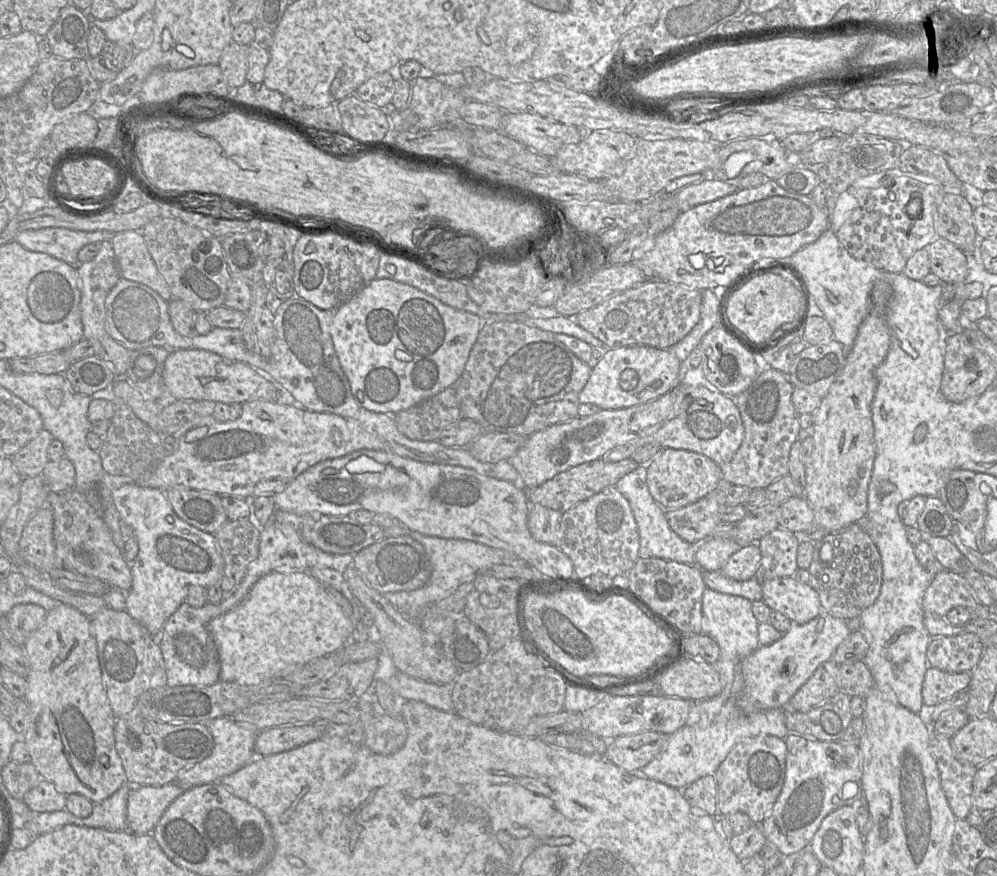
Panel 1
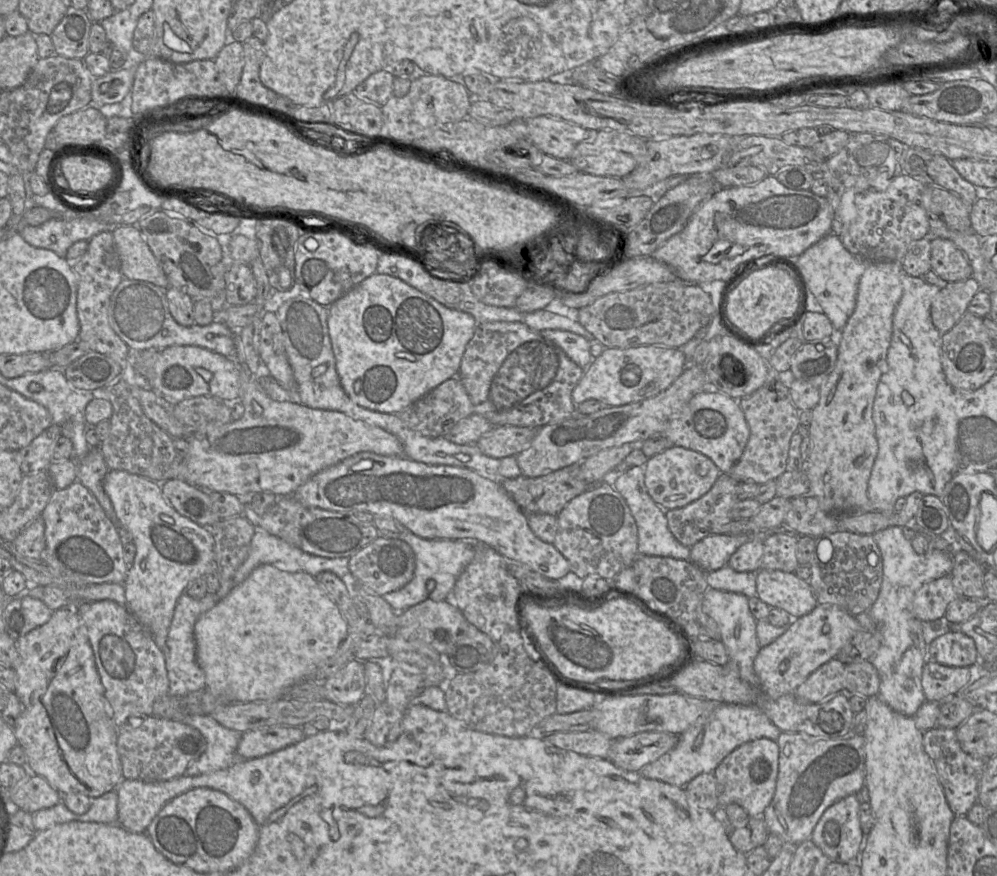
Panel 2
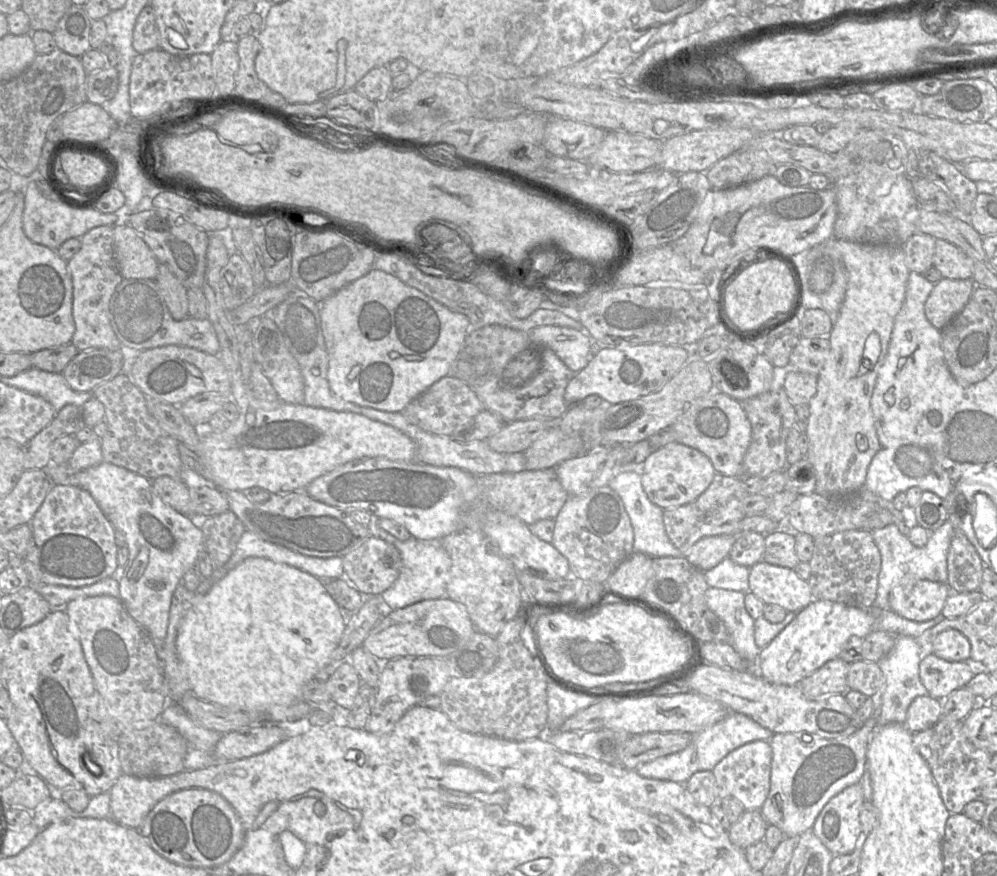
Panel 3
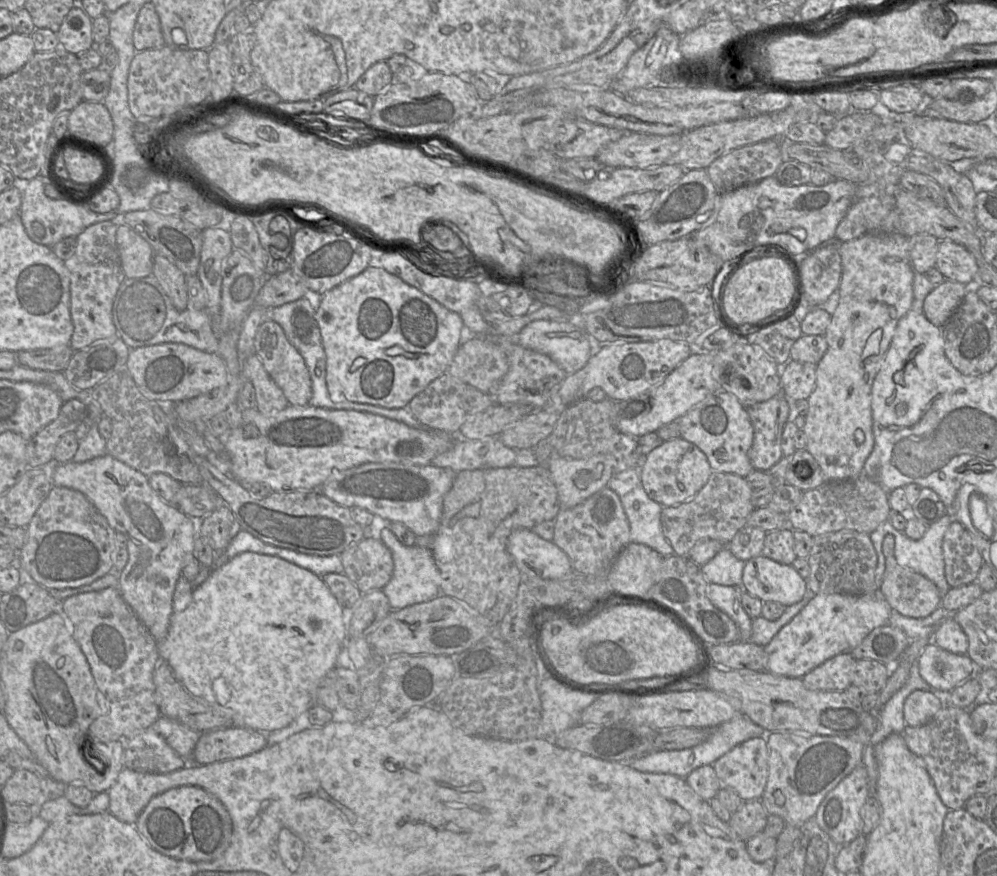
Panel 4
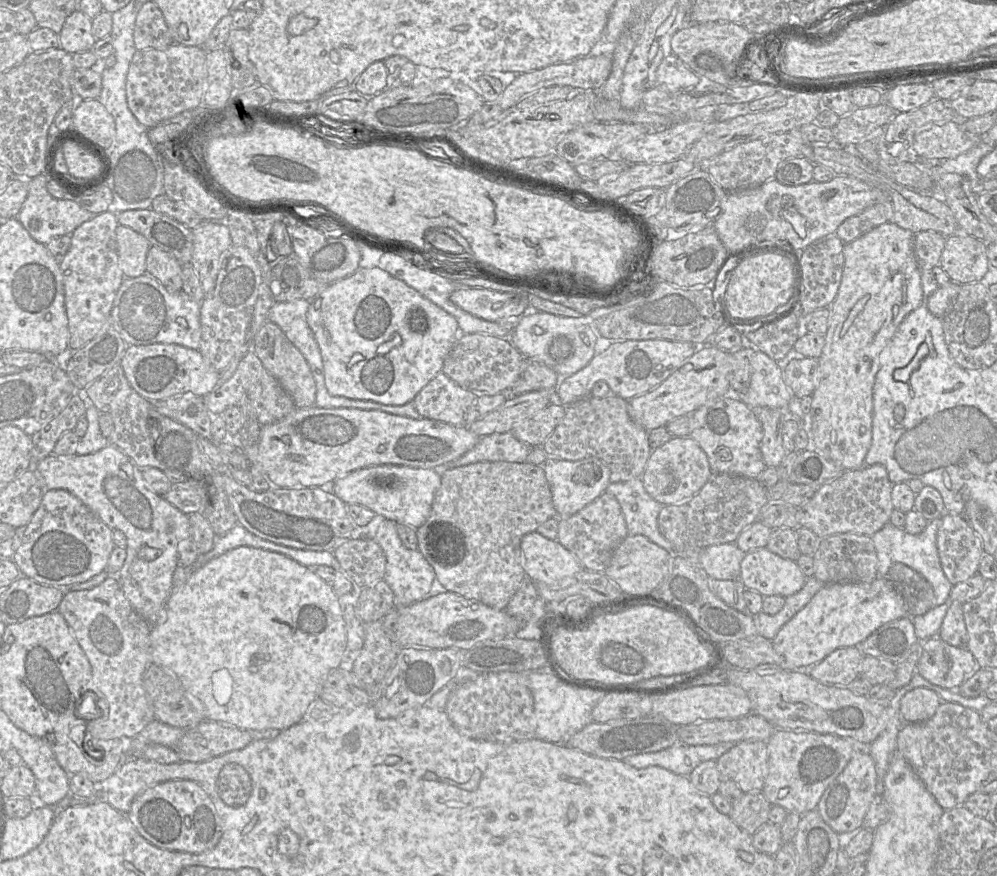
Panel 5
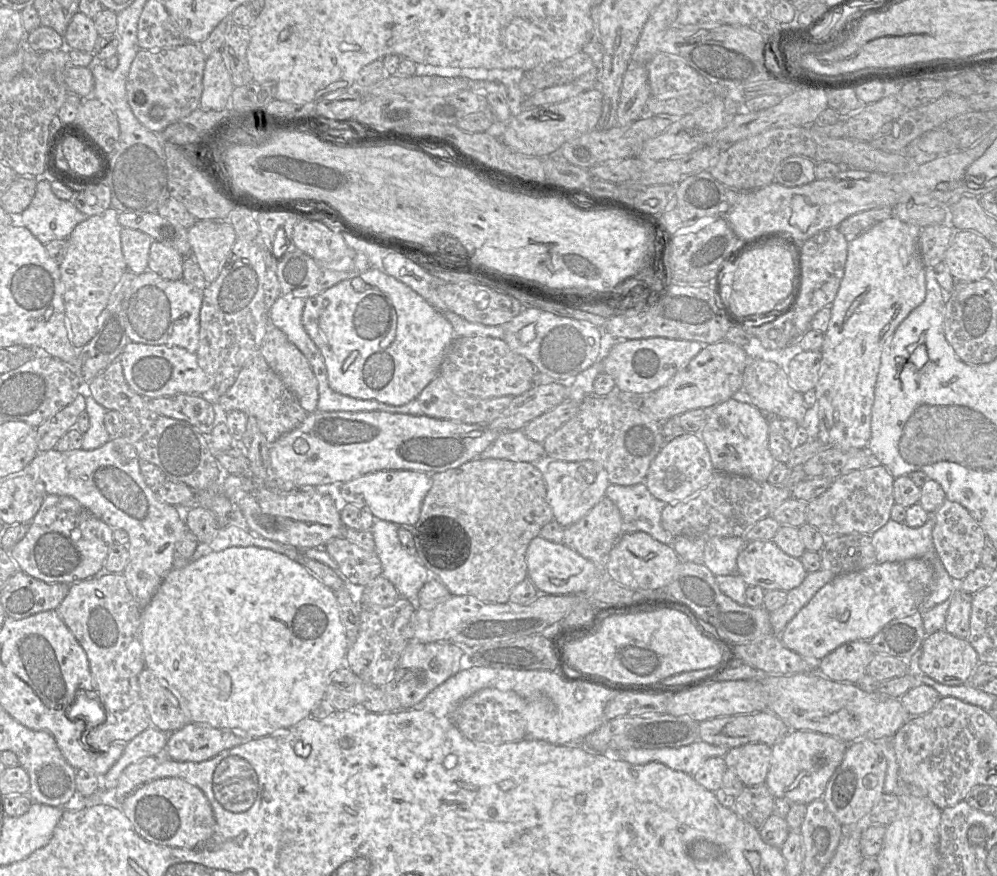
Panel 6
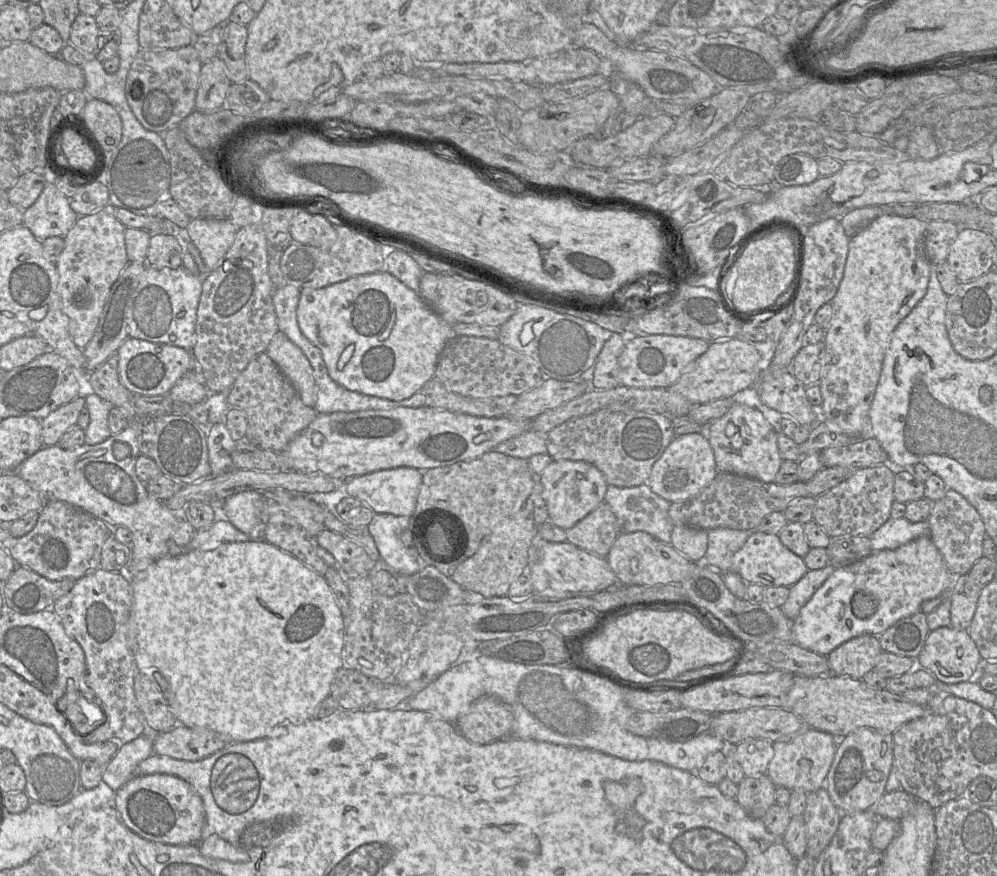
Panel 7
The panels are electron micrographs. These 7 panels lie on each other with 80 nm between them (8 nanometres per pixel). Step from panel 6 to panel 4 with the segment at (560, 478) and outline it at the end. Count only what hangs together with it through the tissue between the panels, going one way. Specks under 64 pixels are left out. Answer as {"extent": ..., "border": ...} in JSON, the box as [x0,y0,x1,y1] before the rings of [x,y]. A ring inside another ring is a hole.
{"extent":[546,455,613,509],"border":[[[604,455],[581,459],[553,456],[546,466],[557,489],[560,509],[581,503],[606,487],[613,476],[613,459]]]}

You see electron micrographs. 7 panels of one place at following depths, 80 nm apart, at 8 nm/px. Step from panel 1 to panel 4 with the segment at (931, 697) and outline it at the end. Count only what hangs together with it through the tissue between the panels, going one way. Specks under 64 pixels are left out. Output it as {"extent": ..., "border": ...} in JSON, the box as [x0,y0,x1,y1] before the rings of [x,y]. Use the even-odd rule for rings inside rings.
{"extent":[918,642,981,692],"border":[[[930,642],[918,658],[919,672],[932,687],[951,692],[981,670],[967,655],[951,653]]]}

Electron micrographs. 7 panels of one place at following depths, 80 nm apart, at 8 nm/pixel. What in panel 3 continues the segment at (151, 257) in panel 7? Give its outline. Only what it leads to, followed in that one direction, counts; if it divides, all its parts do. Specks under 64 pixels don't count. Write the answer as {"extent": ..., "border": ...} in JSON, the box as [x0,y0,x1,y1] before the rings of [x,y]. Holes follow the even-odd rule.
{"extent":[155,264,189,320],"border":[[[158,264],[155,278],[171,316],[183,320],[189,316],[187,288],[178,280],[165,264]]]}

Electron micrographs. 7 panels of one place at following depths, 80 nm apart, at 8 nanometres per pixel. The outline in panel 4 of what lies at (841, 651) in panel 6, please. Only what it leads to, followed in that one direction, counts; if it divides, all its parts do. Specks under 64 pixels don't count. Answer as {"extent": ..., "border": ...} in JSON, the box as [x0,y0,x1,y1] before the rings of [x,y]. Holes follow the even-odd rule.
{"extent":[803,652,856,691],"border":[[[850,652],[838,654],[805,674],[803,684],[810,690],[846,691],[856,661]]]}

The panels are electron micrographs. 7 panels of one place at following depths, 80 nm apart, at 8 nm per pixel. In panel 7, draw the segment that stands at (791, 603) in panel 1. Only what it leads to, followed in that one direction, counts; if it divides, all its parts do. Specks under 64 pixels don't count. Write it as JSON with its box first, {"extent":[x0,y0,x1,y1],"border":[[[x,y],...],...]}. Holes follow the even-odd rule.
{"extent":[730,531,808,587],"border":[[[752,531],[742,548],[734,554],[730,571],[748,584],[791,587],[807,573],[808,568],[804,558],[783,545],[778,535]]]}

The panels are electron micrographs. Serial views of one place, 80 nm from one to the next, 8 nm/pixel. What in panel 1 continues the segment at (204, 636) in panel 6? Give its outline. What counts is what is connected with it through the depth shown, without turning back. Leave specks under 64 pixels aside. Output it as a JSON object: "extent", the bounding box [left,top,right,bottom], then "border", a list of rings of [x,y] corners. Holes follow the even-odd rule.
{"extent":[208,571,353,685],"border":[[[273,571],[262,576],[238,606],[212,619],[208,630],[218,649],[221,664],[219,681],[259,685],[285,677],[299,666],[342,649],[350,642],[353,628],[342,608],[308,572]]]}

